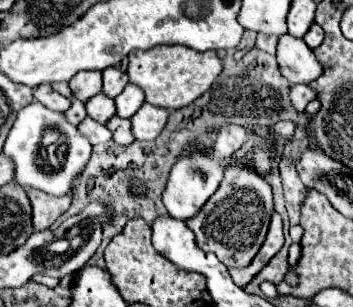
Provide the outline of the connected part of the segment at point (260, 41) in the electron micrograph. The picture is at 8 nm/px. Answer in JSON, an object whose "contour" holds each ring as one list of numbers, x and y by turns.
{"contour":[[259,34,259,36,257,36,257,48,265,50,265,52,269,52,269,54,275,54,277,40,279,40,279,36,267,36,267,34]]}

